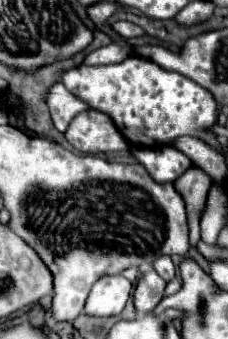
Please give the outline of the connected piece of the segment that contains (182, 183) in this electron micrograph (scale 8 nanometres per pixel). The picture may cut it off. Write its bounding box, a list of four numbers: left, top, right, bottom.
[174,168,210,250]

